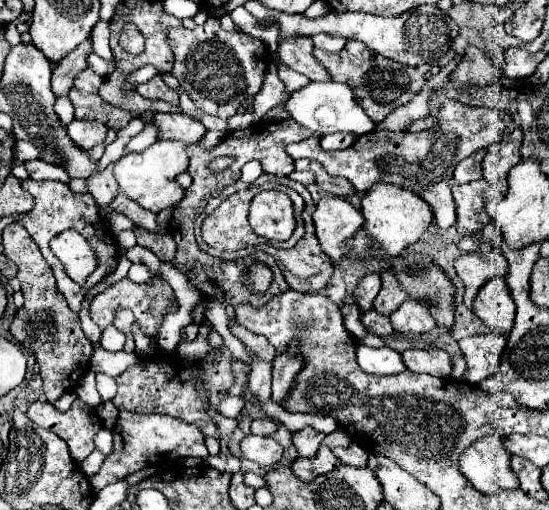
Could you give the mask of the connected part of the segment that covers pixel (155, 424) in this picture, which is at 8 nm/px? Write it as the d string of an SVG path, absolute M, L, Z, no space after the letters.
M120 411L112 433L114 433L114 451L110 457L106 457L102 469L94 477L90 477L90 485L94 491L100 491L106 485L124 479L144 467L150 467L154 463L164 463L166 459L174 459L174 457L204 459L208 455L208 449L204 445L204 433L200 431L200 427L194 423L184 423L170 415L142 415L142 413Z

